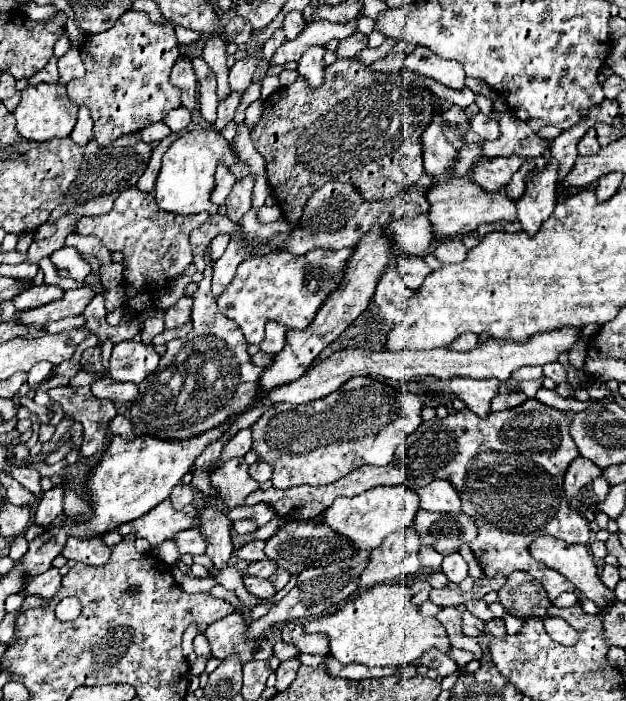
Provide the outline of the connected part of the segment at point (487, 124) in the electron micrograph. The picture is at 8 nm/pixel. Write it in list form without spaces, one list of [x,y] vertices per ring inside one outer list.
[[[483,112],[475,114],[471,120],[469,120],[469,126],[473,128],[473,132],[477,136],[481,136],[483,140],[495,140],[497,134],[499,134],[499,126],[495,120],[489,120]]]

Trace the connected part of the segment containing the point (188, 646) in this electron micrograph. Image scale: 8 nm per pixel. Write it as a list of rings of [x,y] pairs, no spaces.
[[[194,624],[188,626],[182,636],[182,651],[188,662],[196,659],[197,655],[194,653],[193,640],[197,635],[197,627]]]

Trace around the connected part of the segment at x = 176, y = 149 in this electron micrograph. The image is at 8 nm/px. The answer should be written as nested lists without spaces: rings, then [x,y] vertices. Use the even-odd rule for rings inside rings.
[[[207,128],[185,132],[169,146],[169,150],[163,156],[163,166],[155,182],[155,200],[159,208],[181,216],[199,214],[203,210],[215,214],[217,206],[211,204],[209,194],[215,186],[215,170],[219,164],[231,168],[235,164],[235,152],[217,130]]]

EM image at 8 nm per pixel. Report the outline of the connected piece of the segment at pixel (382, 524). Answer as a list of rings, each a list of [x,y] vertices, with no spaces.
[[[377,486],[363,494],[351,498],[337,498],[331,508],[323,512],[325,522],[339,534],[347,536],[357,550],[373,550],[377,548],[389,532],[397,532],[399,528],[407,528],[413,524],[413,518],[419,510],[417,492],[405,486]]]

